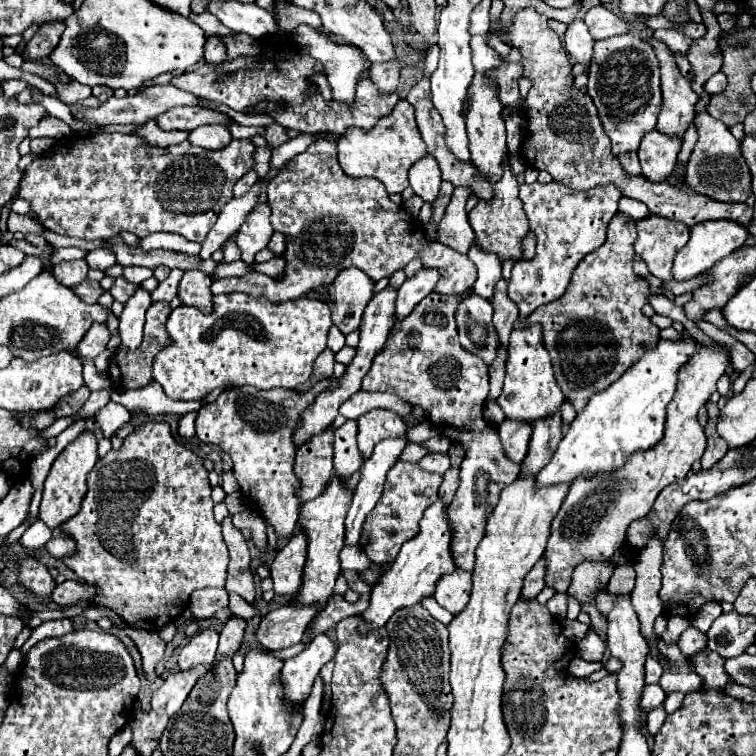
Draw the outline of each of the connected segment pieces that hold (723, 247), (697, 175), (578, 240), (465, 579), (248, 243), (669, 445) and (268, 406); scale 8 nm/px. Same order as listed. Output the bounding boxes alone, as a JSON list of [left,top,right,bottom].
[[673,221,749,281],[687,111,751,203],[509,183,621,317],[435,569,471,615],[237,203,273,263],[543,345,731,593],[197,377,337,537]]

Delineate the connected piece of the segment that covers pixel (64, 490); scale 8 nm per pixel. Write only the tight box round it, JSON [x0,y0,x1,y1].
[39,431,97,529]

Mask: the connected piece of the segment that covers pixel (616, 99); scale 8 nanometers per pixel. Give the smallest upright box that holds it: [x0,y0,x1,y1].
[587,33,661,155]

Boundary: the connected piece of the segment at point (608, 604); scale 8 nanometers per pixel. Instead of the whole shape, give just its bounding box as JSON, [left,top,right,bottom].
[595,587,619,617]

